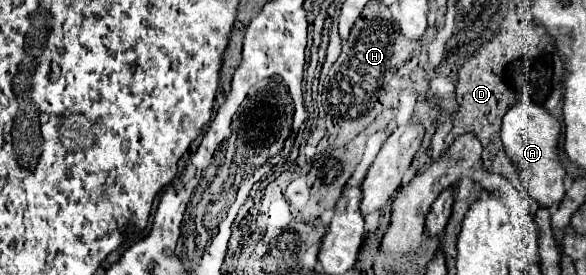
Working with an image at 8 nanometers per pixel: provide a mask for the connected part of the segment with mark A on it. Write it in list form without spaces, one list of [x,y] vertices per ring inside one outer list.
[[[528,81],[522,85],[522,91],[516,95],[516,105],[504,115],[502,119],[502,143],[508,159],[518,169],[520,179],[528,187],[530,197],[540,209],[550,209],[552,205],[560,203],[564,197],[564,169],[558,157],[558,137],[560,137],[560,123],[554,119],[543,106],[535,103]]]

